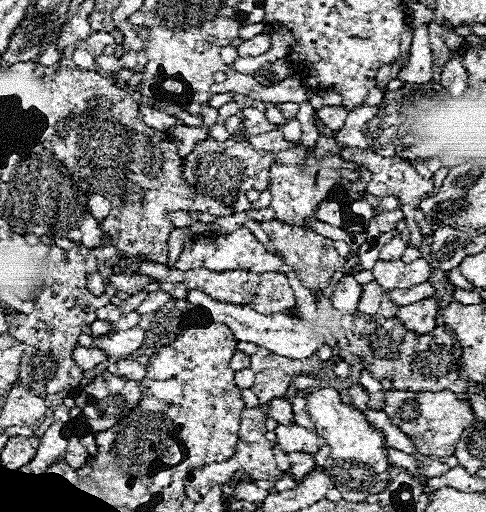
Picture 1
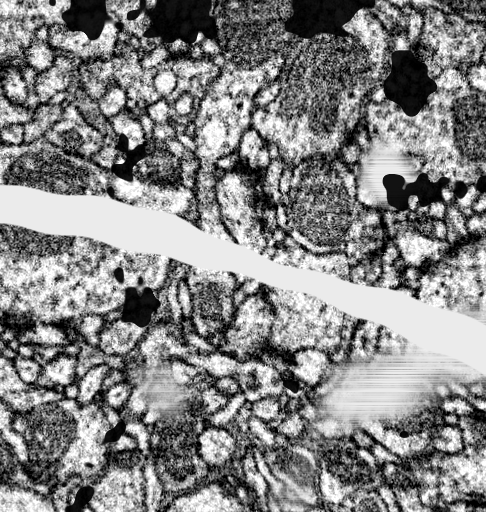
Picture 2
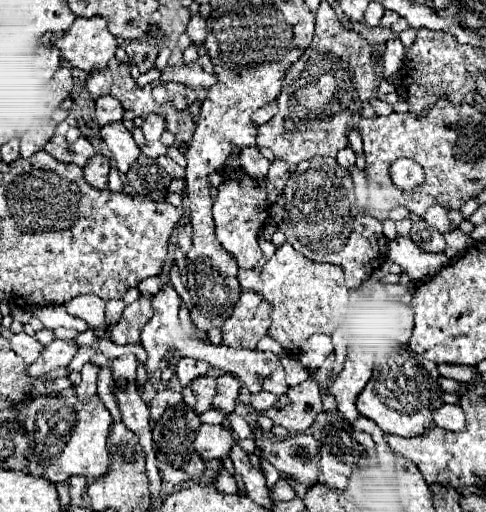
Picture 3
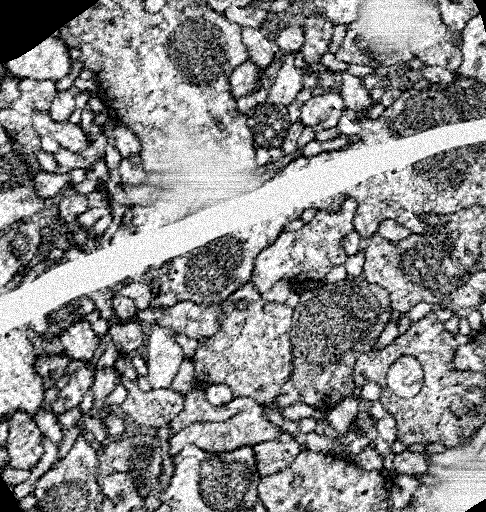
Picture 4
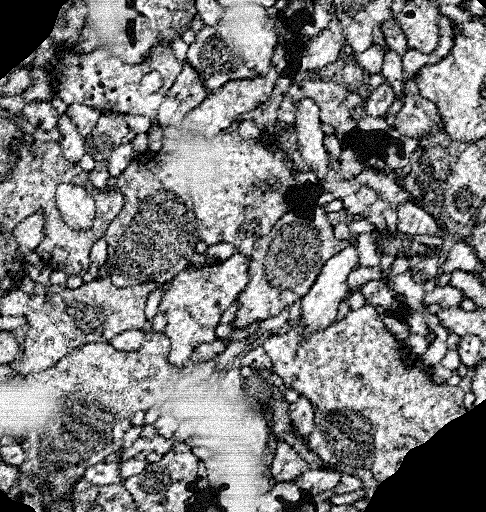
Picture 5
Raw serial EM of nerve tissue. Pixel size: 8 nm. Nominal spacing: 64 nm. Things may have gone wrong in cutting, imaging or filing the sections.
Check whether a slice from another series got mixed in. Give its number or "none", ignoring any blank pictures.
none

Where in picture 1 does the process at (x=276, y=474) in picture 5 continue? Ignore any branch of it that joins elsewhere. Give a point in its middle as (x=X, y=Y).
(x=110, y=398)

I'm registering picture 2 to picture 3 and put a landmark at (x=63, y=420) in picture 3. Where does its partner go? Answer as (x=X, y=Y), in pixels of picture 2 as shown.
(x=59, y=434)

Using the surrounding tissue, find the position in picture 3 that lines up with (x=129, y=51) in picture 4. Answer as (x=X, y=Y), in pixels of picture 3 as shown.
(x=7, y=260)

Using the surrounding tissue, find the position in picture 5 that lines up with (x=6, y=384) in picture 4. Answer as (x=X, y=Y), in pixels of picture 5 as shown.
(x=452, y=81)

